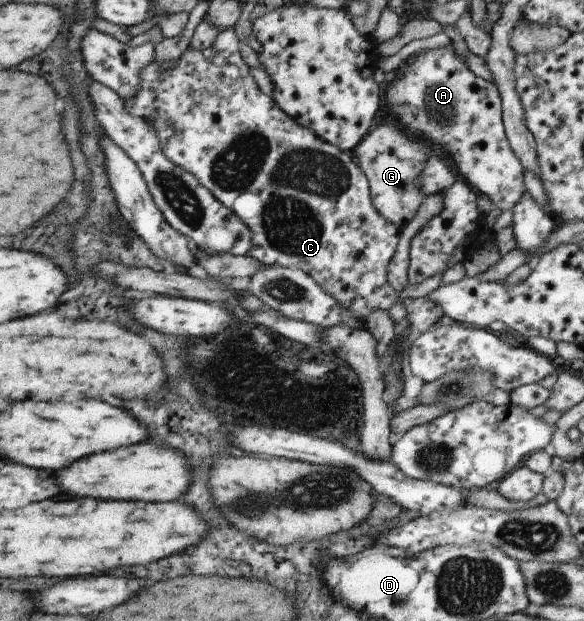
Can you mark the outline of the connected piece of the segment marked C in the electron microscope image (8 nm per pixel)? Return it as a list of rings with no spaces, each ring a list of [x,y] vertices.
[[[234,28],[219,31],[212,45],[202,51],[192,51],[187,47],[179,57],[174,68],[162,70],[161,66],[150,62],[139,71],[139,86],[132,97],[123,101],[125,110],[131,116],[148,118],[153,123],[160,149],[176,167],[182,168],[192,174],[224,207],[232,213],[250,230],[251,246],[244,254],[255,259],[262,266],[279,265],[285,268],[298,268],[309,275],[314,283],[317,283],[324,293],[331,295],[343,310],[347,310],[358,320],[366,319],[367,315],[376,310],[391,309],[398,299],[395,292],[386,281],[386,266],[395,252],[400,228],[395,227],[387,219],[384,219],[373,207],[369,196],[369,185],[366,176],[354,162],[354,157],[349,152],[343,152],[331,146],[318,136],[315,136],[308,128],[298,125],[289,118],[270,96],[260,92],[250,75],[248,66],[244,63],[238,51],[239,42]]]

